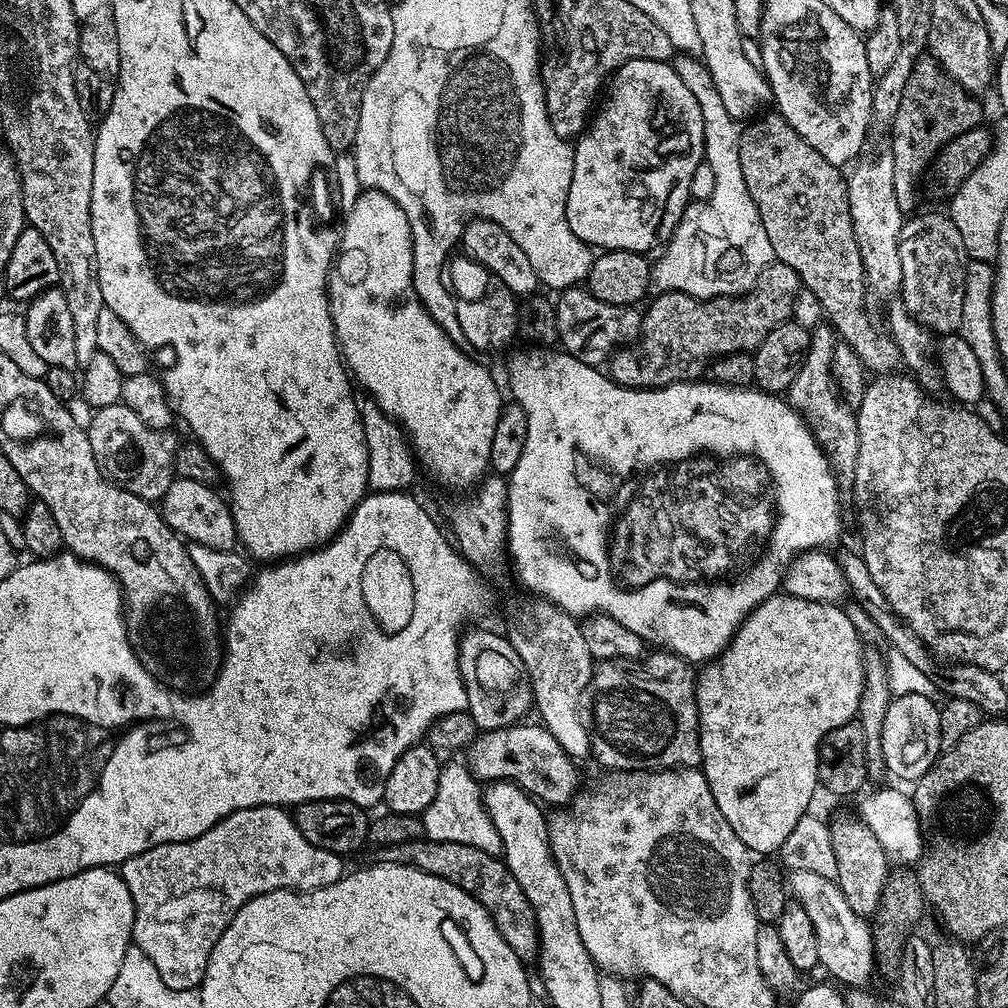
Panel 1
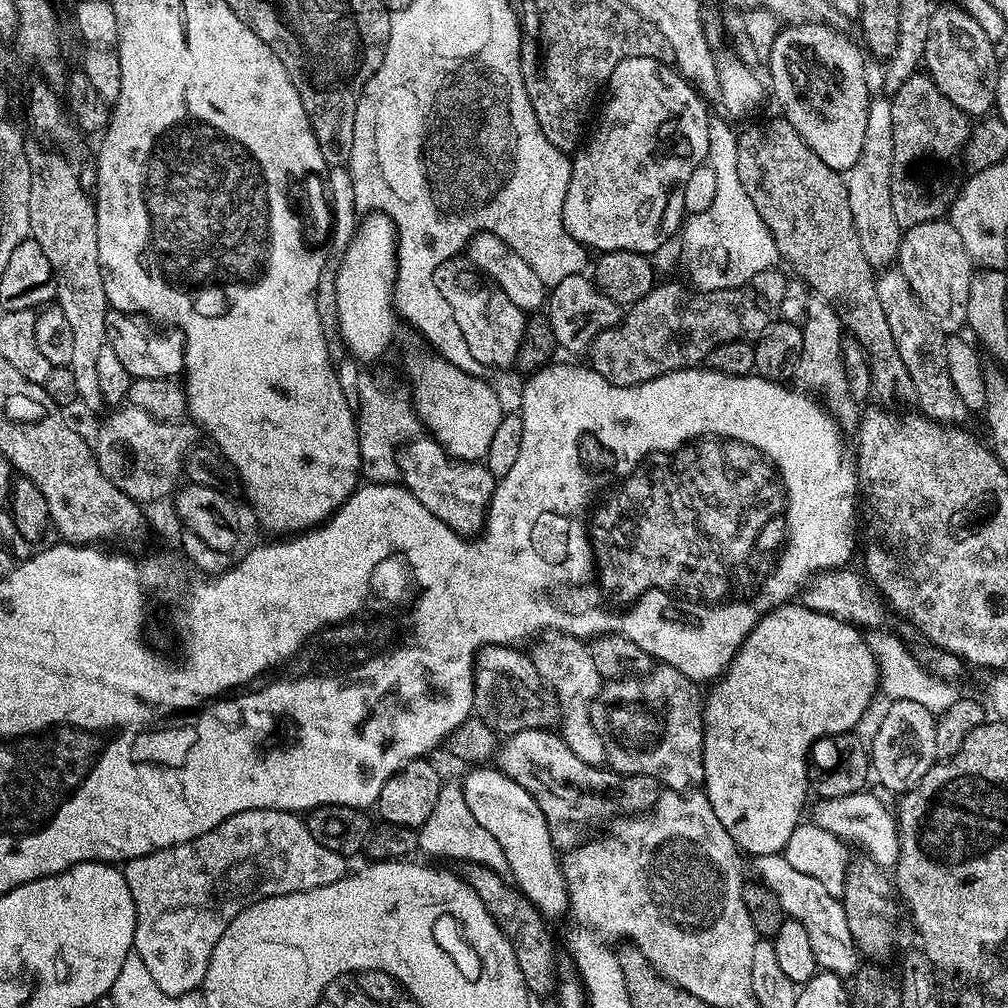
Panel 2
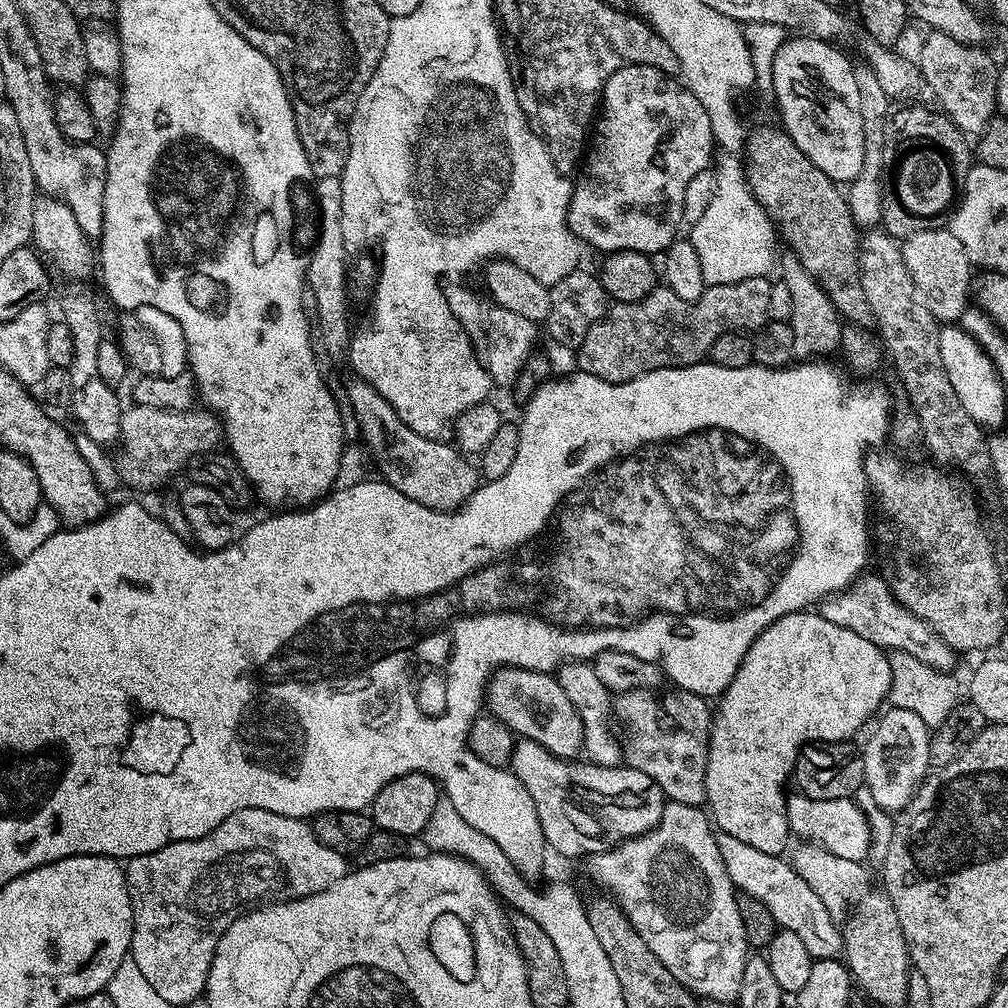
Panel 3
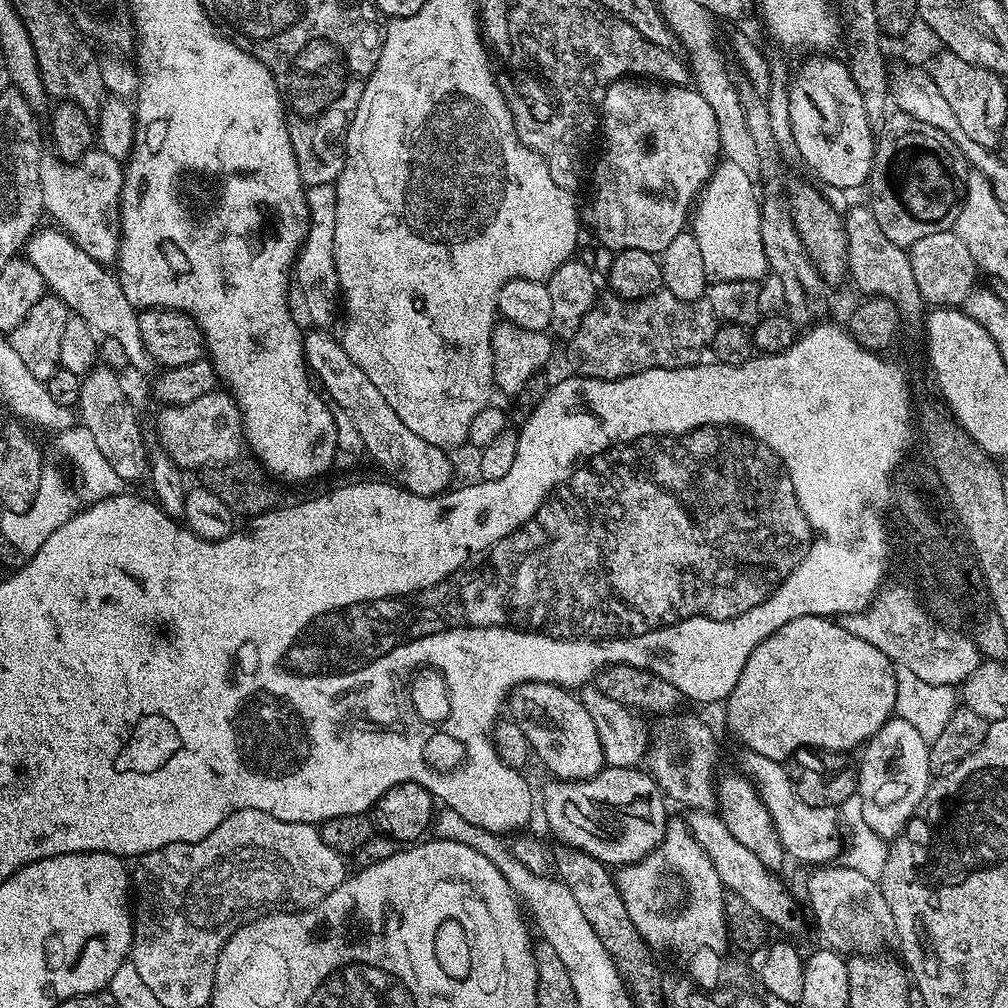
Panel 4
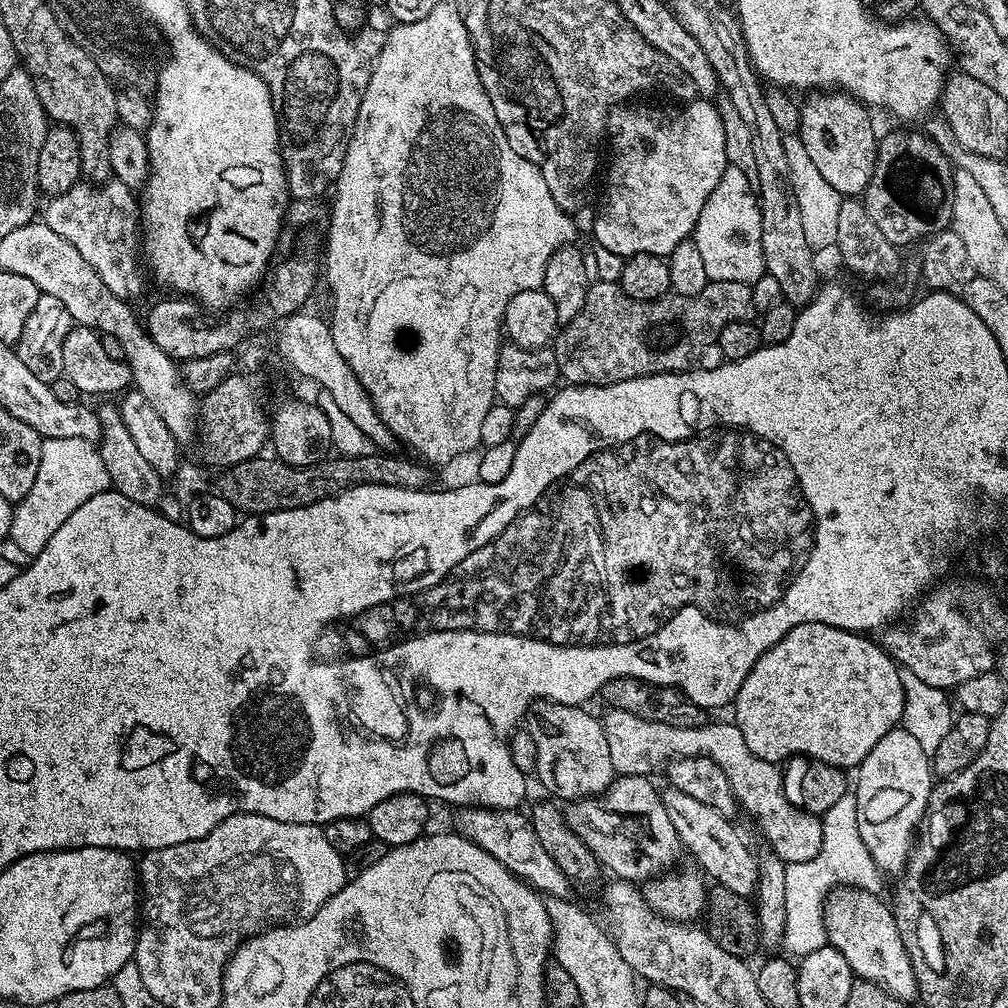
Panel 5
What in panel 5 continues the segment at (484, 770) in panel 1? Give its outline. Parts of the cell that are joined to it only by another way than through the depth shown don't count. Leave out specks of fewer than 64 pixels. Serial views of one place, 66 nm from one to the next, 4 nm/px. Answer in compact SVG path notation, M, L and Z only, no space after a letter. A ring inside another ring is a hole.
M616 776L603 795L580 799L567 809L568 824L590 846L601 865L613 873L613 877L629 882L647 882L671 869L672 864L682 856L682 845L674 830L674 822L666 815L666 806L661 789L652 785L647 776Z

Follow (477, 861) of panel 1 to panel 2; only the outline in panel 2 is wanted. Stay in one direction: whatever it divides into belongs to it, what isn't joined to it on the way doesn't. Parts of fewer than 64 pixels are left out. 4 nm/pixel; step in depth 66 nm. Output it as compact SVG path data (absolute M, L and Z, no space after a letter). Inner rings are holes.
M464 864L462 875L474 890L474 894L482 898L486 910L510 942L518 958L518 970L522 970L522 978L529 993L533 997L551 997L558 987L558 975L556 976L556 946L552 942L552 932L548 929L549 921L541 916L539 910L521 894L520 889L501 873L481 864Z

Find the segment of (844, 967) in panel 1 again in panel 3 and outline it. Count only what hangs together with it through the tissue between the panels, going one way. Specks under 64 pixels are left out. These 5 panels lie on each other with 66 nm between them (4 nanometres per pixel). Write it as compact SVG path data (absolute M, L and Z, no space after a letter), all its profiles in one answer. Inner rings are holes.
M721 835L719 841L726 874L730 874L730 882L737 890L766 905L777 925L785 932L798 934L813 958L831 960L841 955L844 938L837 921L783 855L762 854L762 850L754 850L754 846L746 846L746 842L726 835Z

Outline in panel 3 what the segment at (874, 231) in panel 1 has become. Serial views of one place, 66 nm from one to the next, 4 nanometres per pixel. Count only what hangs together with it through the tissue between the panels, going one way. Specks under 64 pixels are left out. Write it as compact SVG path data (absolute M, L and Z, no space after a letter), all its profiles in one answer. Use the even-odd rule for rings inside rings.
M868 62L855 65L858 94L862 98L862 130L866 138L866 154L862 170L850 181L846 188L846 197L855 223L862 226L876 226L881 223L882 198L885 193L880 189L880 167L884 164L884 127L890 124L890 97L882 90L881 83Z

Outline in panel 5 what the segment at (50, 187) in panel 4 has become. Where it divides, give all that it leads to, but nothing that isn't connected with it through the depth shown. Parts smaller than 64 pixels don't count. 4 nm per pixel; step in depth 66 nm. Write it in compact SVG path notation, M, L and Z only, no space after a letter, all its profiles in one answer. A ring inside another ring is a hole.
M115 178L95 186L78 182L47 202L49 204L42 208L42 223L50 226L54 234L66 238L66 242L70 242L70 246L74 246L74 250L94 266L94 274L106 282L106 290L126 301L131 301L132 296L143 290L144 280L140 277L142 260L138 255L142 248L142 217L138 196L133 189Z

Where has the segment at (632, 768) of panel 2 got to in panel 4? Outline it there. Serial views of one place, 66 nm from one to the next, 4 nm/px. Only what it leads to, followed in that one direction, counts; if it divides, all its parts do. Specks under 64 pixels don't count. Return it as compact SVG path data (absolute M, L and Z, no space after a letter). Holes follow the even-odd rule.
M673 715L665 723L669 724L665 726L660 741L649 747L646 771L673 805L681 804L684 810L693 812L716 812L716 736L708 729L706 721L696 716L680 715Z

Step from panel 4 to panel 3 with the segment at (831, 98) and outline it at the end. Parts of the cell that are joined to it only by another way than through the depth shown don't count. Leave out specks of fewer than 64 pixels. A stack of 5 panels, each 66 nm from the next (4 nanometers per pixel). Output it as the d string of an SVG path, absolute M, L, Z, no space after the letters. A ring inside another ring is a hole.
M807 34L797 36L800 36L797 40L792 40L792 38L785 39L783 46L778 50L778 58L774 60L775 107L777 109L780 108L781 121L779 121L779 123L782 125L783 130L787 132L789 138L797 144L799 150L802 150L806 158L808 158L814 166L818 166L818 168L822 170L822 173L828 175L829 178L835 182L850 182L862 170L862 162L866 154L866 138L862 130L862 98L858 94L858 82L856 81L856 70L853 61L848 61L847 54L839 52L839 50L836 49L837 45L835 43L818 40L815 36L809 36Z

